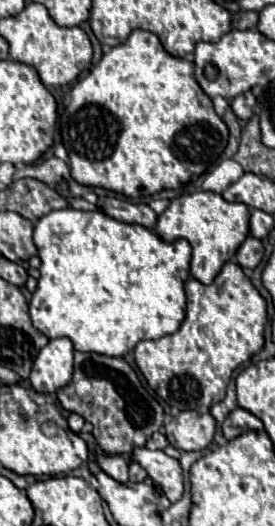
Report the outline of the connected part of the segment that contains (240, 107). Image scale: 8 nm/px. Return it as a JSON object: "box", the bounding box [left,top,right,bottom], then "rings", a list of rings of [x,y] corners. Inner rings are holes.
{"box":[230,95,252,119],"rings":[[[238,95],[238,97],[234,97],[232,101],[230,101],[230,107],[232,107],[232,111],[234,111],[234,115],[238,117],[238,119],[250,119],[252,117],[252,105],[248,105],[248,101],[246,101],[246,95]]]}

